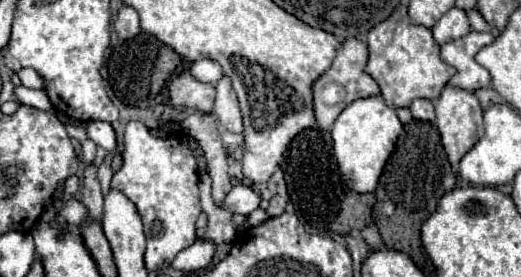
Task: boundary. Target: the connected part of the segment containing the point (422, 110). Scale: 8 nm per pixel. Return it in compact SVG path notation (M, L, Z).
M414 99L410 105L414 119L420 121L434 121L434 103L430 99Z

